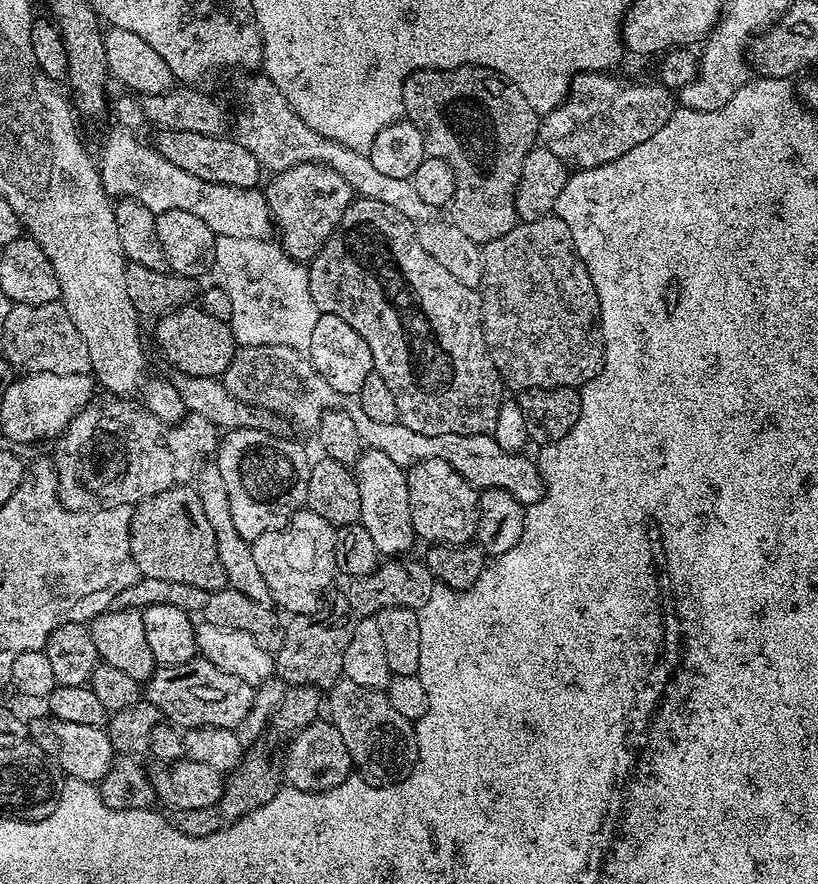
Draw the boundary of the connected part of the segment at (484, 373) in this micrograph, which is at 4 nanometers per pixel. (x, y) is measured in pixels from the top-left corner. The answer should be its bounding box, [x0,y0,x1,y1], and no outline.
[307,199,506,436]

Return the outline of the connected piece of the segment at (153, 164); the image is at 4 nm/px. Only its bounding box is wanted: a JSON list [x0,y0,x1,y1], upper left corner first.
[98,131,274,240]

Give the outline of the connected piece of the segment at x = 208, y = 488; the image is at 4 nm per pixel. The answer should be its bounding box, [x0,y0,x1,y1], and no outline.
[194,462,272,604]

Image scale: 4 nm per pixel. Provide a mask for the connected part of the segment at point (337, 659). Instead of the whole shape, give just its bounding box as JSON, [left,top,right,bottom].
[274,606,353,689]

